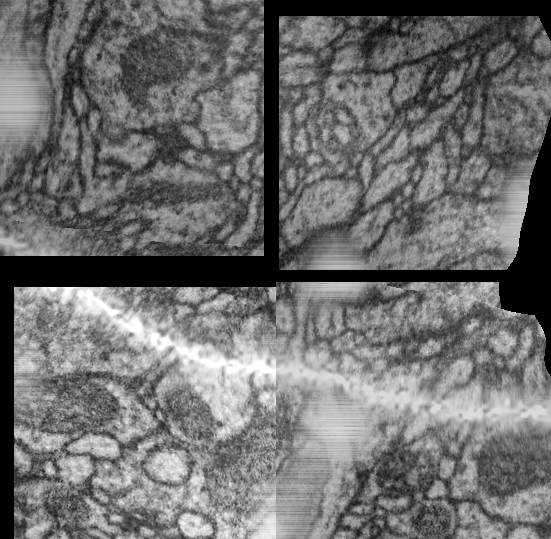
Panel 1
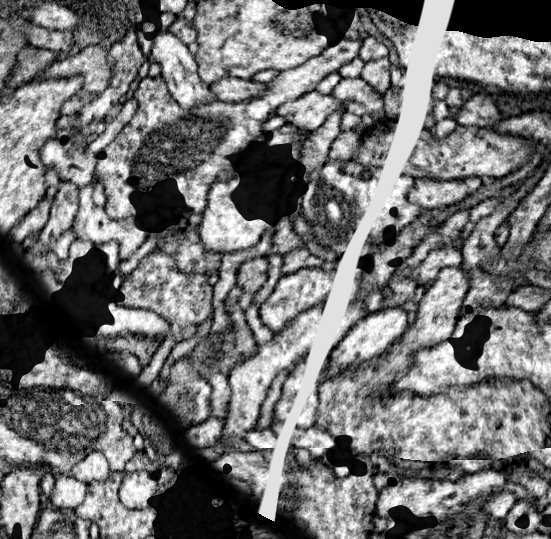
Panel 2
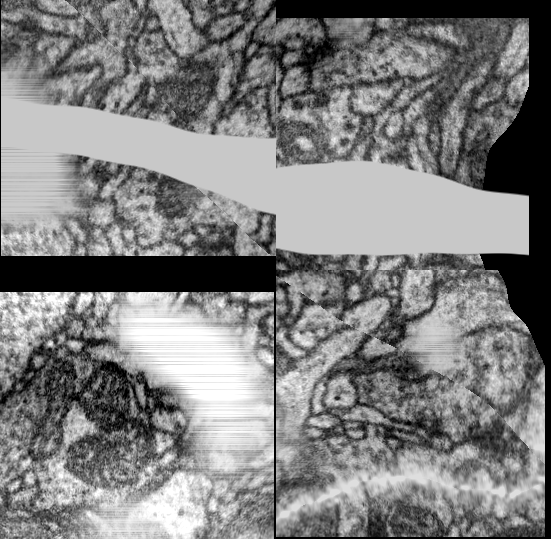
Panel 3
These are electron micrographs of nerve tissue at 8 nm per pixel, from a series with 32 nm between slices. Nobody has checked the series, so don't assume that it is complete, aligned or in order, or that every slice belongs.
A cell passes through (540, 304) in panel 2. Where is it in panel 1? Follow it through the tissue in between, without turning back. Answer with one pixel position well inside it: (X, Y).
(493, 187)

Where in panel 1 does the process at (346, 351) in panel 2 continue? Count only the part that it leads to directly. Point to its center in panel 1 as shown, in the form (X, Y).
(367, 230)

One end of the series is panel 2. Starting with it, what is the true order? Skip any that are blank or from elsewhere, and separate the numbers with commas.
2, 3, 1

